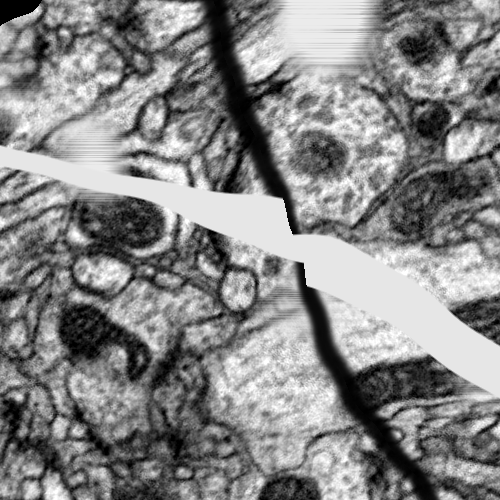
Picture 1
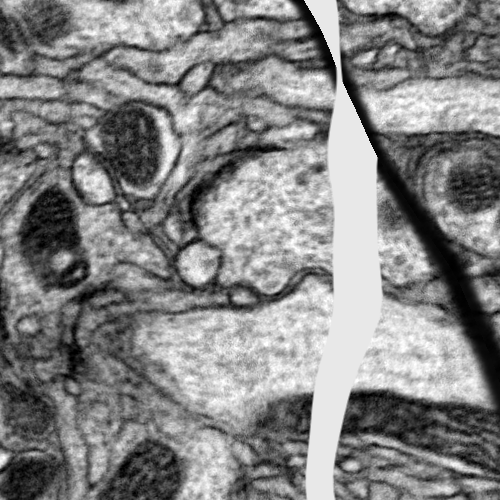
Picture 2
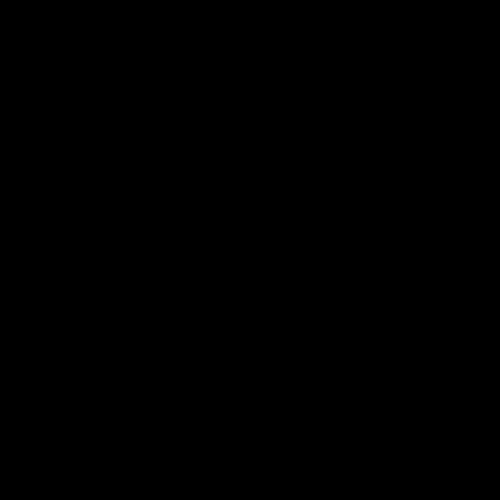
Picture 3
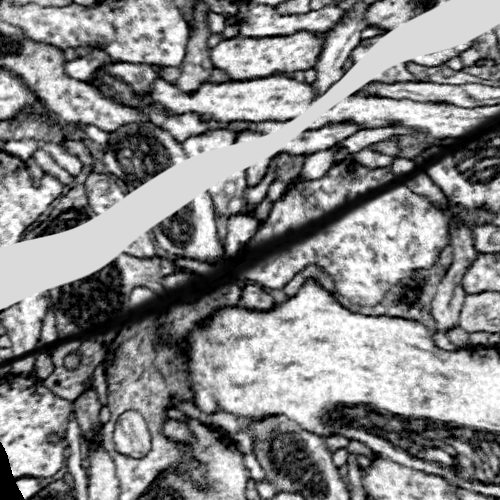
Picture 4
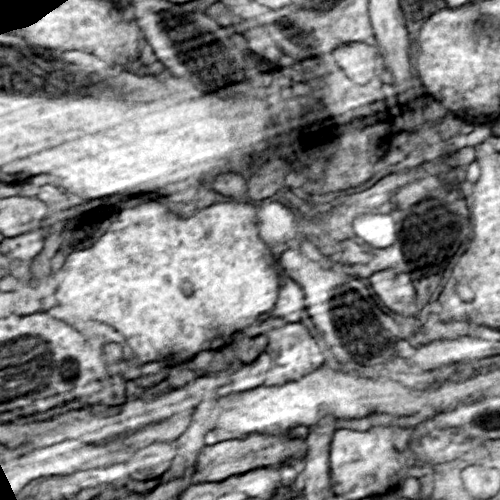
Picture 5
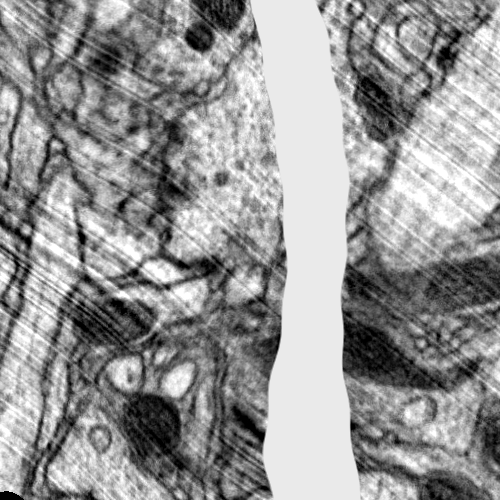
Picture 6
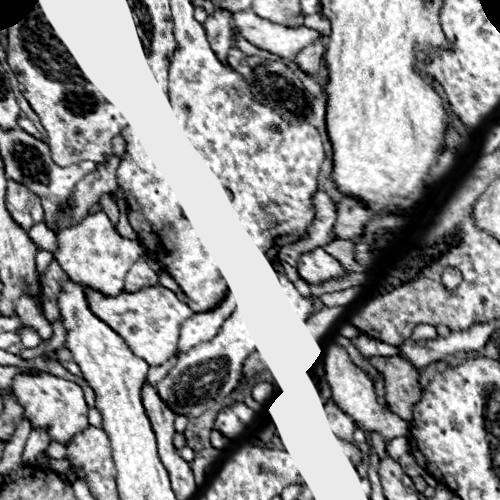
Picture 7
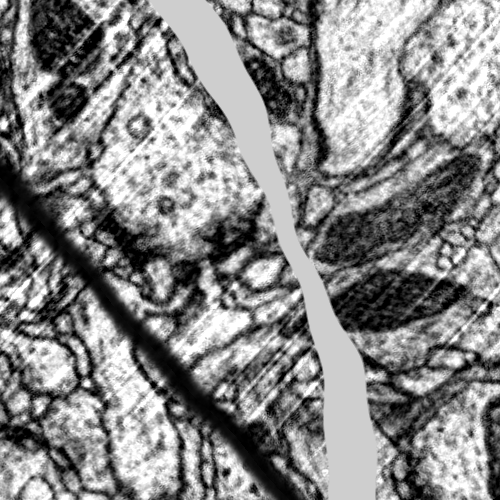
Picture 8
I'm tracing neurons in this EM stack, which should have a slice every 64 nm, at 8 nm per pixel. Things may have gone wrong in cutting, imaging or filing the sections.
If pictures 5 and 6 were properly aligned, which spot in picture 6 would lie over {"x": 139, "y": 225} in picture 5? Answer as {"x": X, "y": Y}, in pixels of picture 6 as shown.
{"x": 356, "y": 152}

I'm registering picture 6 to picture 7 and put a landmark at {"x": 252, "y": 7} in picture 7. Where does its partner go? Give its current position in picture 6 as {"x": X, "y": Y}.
{"x": 398, "y": 25}

